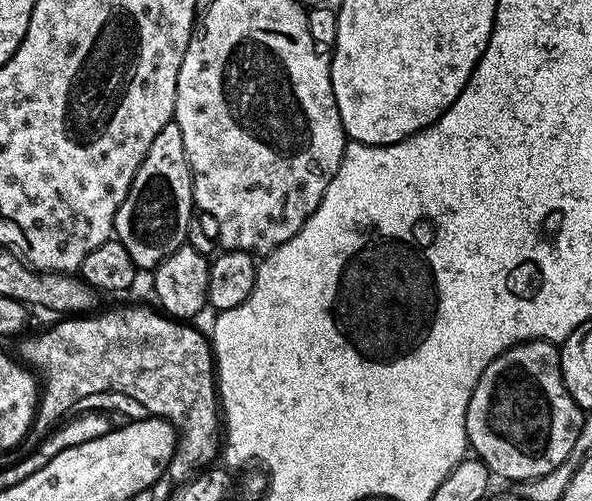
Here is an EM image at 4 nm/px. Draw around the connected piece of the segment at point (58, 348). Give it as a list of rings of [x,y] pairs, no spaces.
[[[115,306],[112,310],[101,310],[64,317],[56,326],[32,338],[22,339],[24,342],[19,346],[18,357],[41,379],[37,413],[33,419],[34,433],[46,435],[59,422],[58,418],[63,420],[71,414],[70,410],[82,398],[91,398],[94,394],[124,394],[137,405],[144,406],[148,415],[164,418],[175,427],[177,445],[171,463],[167,465],[166,477],[178,484],[190,482],[196,474],[208,469],[214,463],[211,461],[218,459],[221,454],[221,407],[215,376],[215,355],[208,335],[204,331],[202,334],[194,330],[191,327],[194,325],[186,321],[172,318],[158,309],[150,310],[147,306]]]

